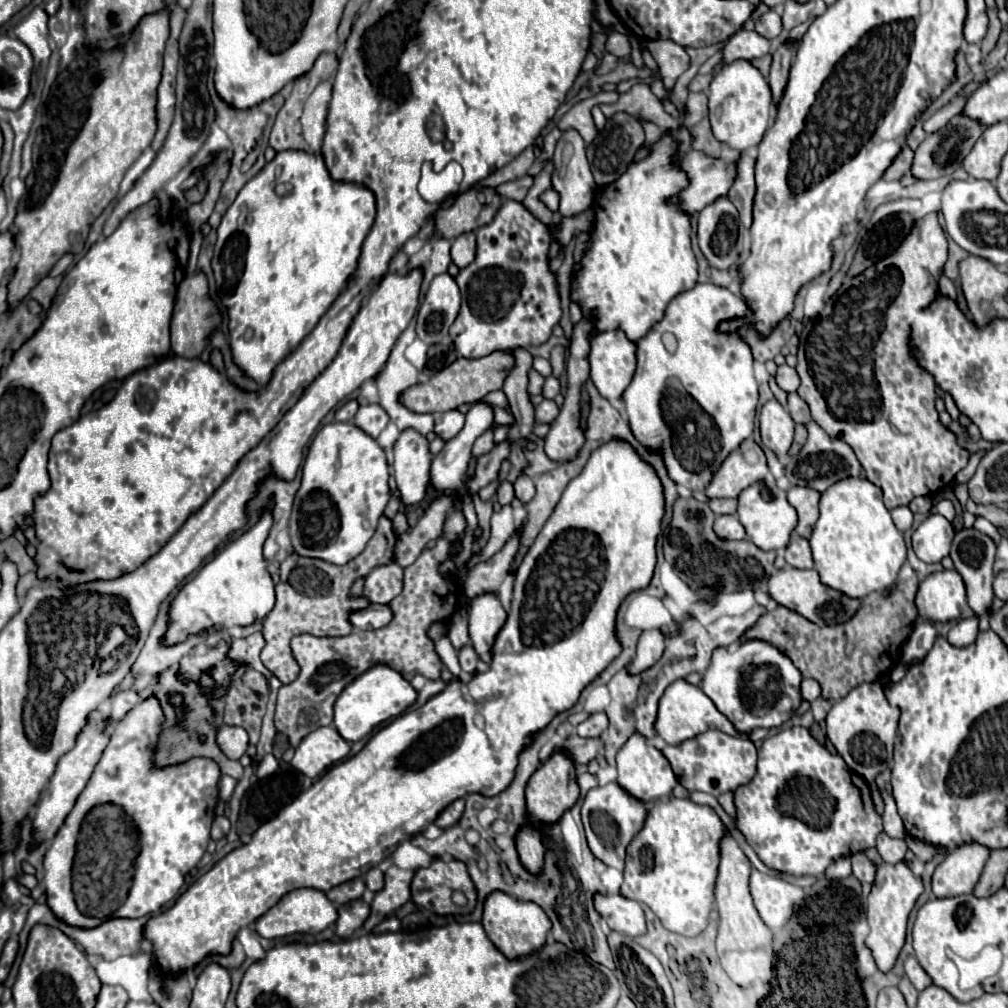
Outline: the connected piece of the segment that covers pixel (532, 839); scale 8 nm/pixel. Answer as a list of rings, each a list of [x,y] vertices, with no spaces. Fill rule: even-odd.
[[[523,828],[517,834],[517,850],[519,850],[519,858],[523,862],[523,866],[533,872],[539,874],[541,866],[543,866],[543,844],[541,844],[541,836],[535,828]]]

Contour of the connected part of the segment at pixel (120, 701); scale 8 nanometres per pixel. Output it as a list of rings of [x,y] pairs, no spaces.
[[[121,690],[113,696],[113,706],[111,706],[111,722],[119,722],[135,704],[141,702],[139,692],[135,690]]]

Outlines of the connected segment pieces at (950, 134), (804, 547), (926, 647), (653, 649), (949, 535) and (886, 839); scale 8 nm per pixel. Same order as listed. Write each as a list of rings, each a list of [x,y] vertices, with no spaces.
[[[957,114],[947,126],[929,134],[921,142],[921,146],[915,150],[915,160],[913,160],[911,174],[915,178],[921,178],[921,180],[933,180],[933,178],[953,174],[961,166],[961,162],[967,158],[967,154],[973,150],[973,146],[979,140],[981,134],[983,134],[981,122],[975,122],[973,118],[967,118],[965,114]]]
[[[791,536],[791,544],[785,548],[783,556],[785,556],[785,560],[787,560],[793,568],[801,568],[801,570],[813,568],[811,546],[809,546],[809,540],[805,540],[805,538]]]
[[[921,620],[915,624],[913,634],[907,638],[901,656],[905,662],[915,662],[915,660],[923,660],[927,656],[927,652],[931,650],[933,642],[937,638],[937,630],[931,622]]]
[[[647,630],[641,634],[639,638],[639,644],[637,644],[637,654],[629,666],[629,672],[631,674],[639,674],[643,670],[647,670],[649,666],[653,666],[663,650],[665,650],[665,636],[661,630]]]
[[[929,514],[925,522],[913,532],[913,550],[923,562],[941,562],[949,556],[955,530],[941,514]]]
[[[881,832],[877,836],[877,850],[885,862],[895,864],[895,862],[901,862],[905,858],[907,844],[905,844],[905,840],[895,840],[895,838],[887,836],[885,832]]]

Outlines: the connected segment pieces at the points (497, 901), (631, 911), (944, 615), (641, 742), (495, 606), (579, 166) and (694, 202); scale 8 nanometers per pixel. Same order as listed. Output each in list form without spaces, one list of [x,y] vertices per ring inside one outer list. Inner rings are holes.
[[[491,892],[485,898],[483,904],[483,920],[481,920],[487,936],[491,938],[491,942],[497,946],[499,952],[503,952],[507,958],[515,960],[515,958],[523,958],[535,950],[539,950],[545,944],[547,932],[551,928],[551,922],[547,918],[547,914],[535,904],[535,902],[525,902],[525,900],[517,900],[509,894],[503,892]]]
[[[595,894],[593,906],[607,920],[611,930],[627,936],[645,932],[645,916],[639,902],[623,898],[621,894]]]
[[[943,570],[943,572],[933,572],[919,584],[917,600],[915,600],[921,618],[929,618],[931,622],[949,622],[961,616],[961,608],[967,604],[967,594],[965,594],[965,584],[963,578],[957,570]]]
[[[633,734],[623,748],[617,754],[617,770],[619,770],[619,786],[623,786],[631,796],[643,800],[643,802],[653,802],[659,800],[667,794],[671,794],[671,790],[677,784],[677,778],[671,770],[671,764],[667,762],[667,758],[663,758],[663,752],[649,746],[647,738],[643,738],[643,734]]]
[[[483,592],[469,602],[469,638],[483,662],[491,660],[491,646],[505,624],[507,612],[495,592]]]
[[[571,128],[571,130],[563,132],[561,140],[557,142],[553,162],[555,162],[553,188],[561,194],[559,212],[565,218],[571,218],[571,216],[577,216],[577,214],[585,212],[593,202],[595,180],[593,180],[593,174],[591,174],[591,168],[589,168],[589,162],[587,162],[587,156],[585,156],[585,142],[583,142],[583,138],[581,138],[581,134],[577,130]]]
[[[697,150],[681,152],[677,164],[689,178],[689,184],[677,194],[677,206],[689,216],[701,212],[719,196],[725,196],[735,178],[733,162],[713,160]]]

